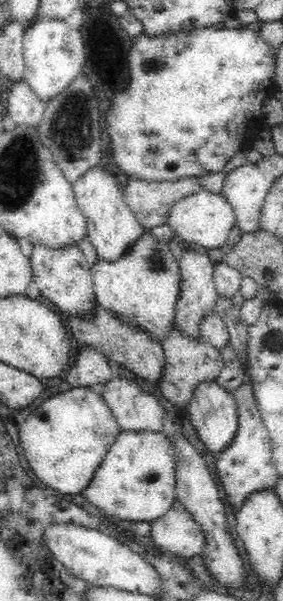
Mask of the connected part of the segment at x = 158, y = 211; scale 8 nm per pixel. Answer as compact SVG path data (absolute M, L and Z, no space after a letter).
M198 177L161 183L146 183L141 179L130 178L120 188L125 204L136 221L148 231L167 222L171 205L201 190Z

